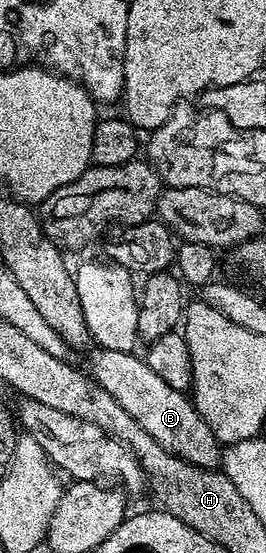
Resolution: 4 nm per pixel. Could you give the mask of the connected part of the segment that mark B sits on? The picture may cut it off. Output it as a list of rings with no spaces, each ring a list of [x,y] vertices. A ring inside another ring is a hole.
[[[106,347],[94,350],[93,380],[103,385],[114,401],[123,405],[123,409],[127,409],[127,413],[131,413],[131,417],[135,417],[135,421],[139,421],[139,425],[143,425],[163,449],[196,467],[216,468],[221,461],[222,444],[218,443],[211,425],[207,425],[197,412],[192,398],[184,391],[171,389],[171,385],[151,369],[149,362],[128,355],[127,351],[112,351]]]

